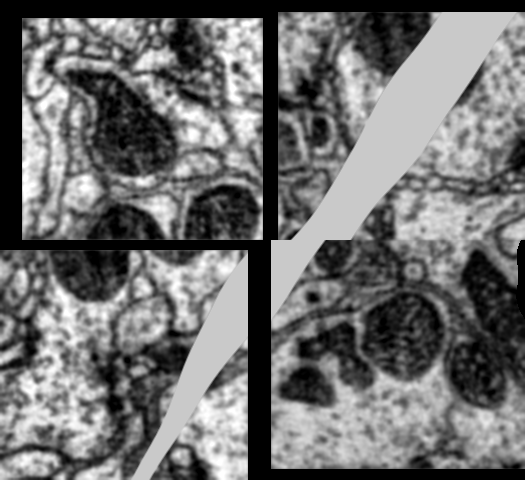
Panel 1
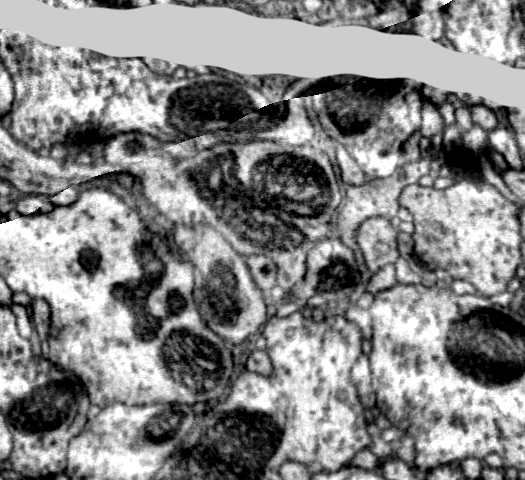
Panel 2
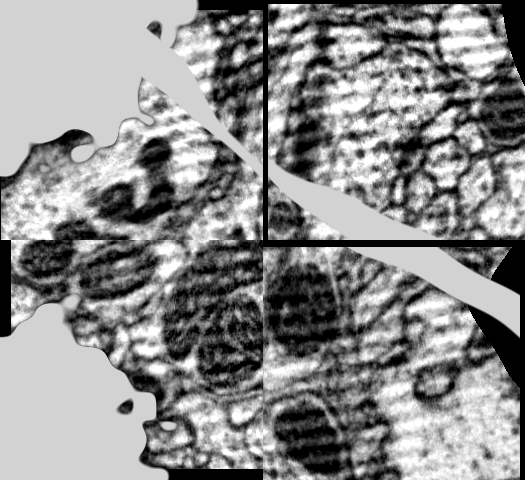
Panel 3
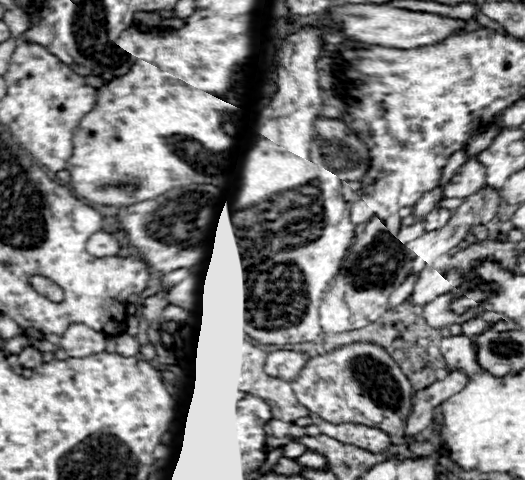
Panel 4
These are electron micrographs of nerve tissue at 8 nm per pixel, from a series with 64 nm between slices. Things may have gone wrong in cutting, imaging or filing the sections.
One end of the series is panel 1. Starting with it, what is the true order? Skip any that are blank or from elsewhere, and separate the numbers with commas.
1, 2, 3, 4

